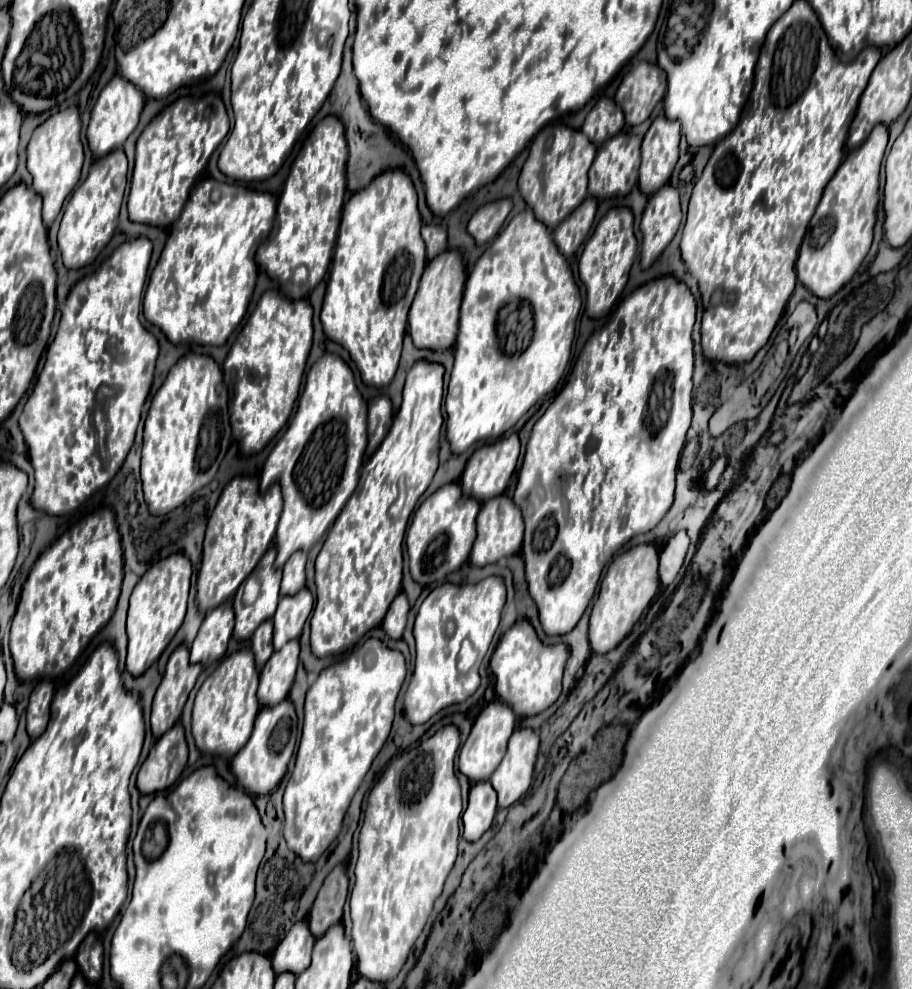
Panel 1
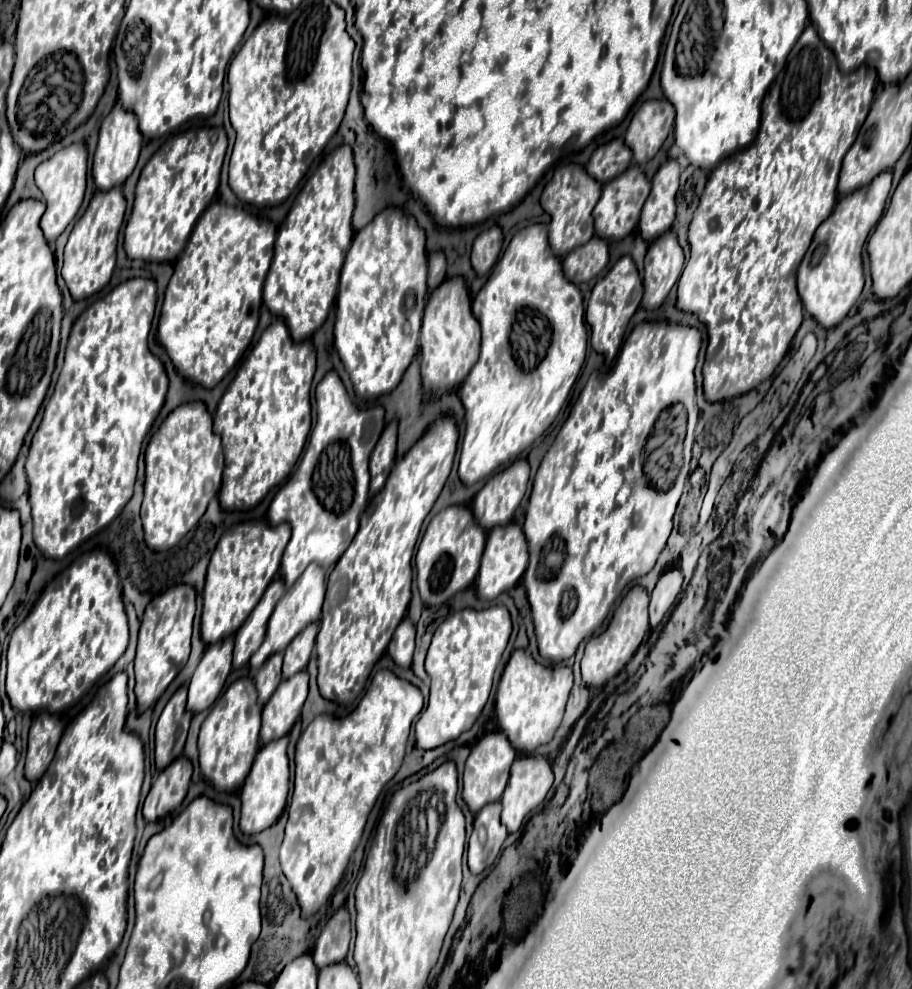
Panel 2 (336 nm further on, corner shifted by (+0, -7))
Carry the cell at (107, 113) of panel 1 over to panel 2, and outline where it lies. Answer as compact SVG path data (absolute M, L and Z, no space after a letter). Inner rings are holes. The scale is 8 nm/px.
M116 104L100 126L100 140L94 154L94 166L92 166L96 188L106 192L114 186L122 186L126 178L132 174L132 170L136 168L140 148L142 148L142 138L140 138L140 130L136 130L136 118L132 118L132 114L128 114L126 110L122 110L120 104Z

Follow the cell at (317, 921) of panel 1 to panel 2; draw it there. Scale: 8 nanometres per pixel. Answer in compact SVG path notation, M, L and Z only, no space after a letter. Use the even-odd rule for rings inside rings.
M340 908L324 926L312 958L318 968L342 962L348 952L348 942L350 942L350 916L346 908Z

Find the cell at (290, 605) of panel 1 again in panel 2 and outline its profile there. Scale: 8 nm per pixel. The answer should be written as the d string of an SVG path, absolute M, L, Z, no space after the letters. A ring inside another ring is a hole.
M312 624L308 626L308 630L304 630L304 634L300 634L300 638L292 640L292 646L288 646L288 650L284 652L284 668L282 668L284 678L294 676L296 672L308 666L316 634L318 634L318 624Z

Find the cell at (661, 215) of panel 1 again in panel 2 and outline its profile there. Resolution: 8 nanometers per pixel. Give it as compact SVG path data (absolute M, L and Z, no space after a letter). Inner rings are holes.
M664 234L648 246L644 260L644 298L646 310L656 310L666 300L672 286L678 282L684 270L684 252L676 234Z

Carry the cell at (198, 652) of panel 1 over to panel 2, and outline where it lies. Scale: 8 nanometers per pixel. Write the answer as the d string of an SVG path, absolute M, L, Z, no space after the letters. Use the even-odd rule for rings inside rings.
M228 636L216 644L210 644L192 676L188 686L188 710L198 714L214 704L222 692L232 664L234 638Z

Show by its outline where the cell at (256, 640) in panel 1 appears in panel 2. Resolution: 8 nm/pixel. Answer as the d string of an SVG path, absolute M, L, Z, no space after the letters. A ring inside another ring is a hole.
M274 654L272 658L268 658L268 662L260 668L256 676L256 690L258 690L260 706L264 706L270 700L270 696L274 694L280 682L282 682L282 654Z

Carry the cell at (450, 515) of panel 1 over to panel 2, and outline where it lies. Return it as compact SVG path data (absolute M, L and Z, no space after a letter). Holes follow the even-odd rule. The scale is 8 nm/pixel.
M450 506L432 518L416 552L418 590L426 606L442 606L456 592L466 590L474 582L480 568L484 542L486 532L476 526L472 510L466 506Z

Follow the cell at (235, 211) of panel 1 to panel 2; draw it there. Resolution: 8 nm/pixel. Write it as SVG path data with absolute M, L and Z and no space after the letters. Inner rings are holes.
M214 202L200 216L186 250L174 264L158 322L158 342L186 380L214 388L250 346L274 240L272 222L254 218L236 206Z

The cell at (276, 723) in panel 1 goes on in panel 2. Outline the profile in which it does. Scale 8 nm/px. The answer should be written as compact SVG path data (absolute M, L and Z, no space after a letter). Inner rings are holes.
M280 738L280 742L270 742L268 746L262 746L256 754L254 766L242 786L242 818L240 818L240 830L248 836L258 834L266 828L270 828L280 814L284 812L286 798L288 798L288 756L286 756L288 738Z

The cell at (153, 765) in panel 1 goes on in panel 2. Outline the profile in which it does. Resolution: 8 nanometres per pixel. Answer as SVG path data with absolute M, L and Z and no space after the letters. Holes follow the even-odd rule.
M184 756L176 758L176 762L172 762L172 766L168 766L168 770L158 776L144 802L142 812L146 822L156 822L182 804L190 786L190 776L192 764Z

